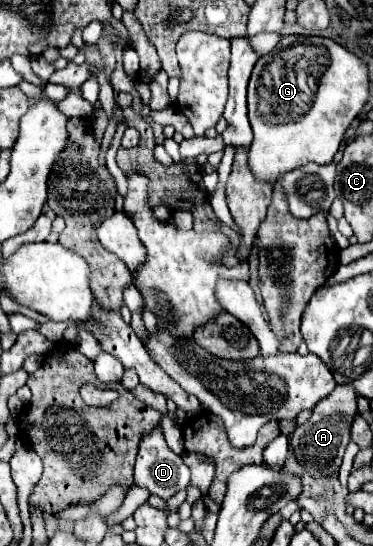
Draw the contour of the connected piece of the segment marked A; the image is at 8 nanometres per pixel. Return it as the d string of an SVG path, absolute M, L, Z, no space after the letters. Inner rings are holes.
M336 385L336 389L324 397L314 409L306 423L298 425L290 435L296 461L304 471L310 471L314 479L332 477L338 473L344 449L350 441L350 423L356 415L356 393L350 385Z

